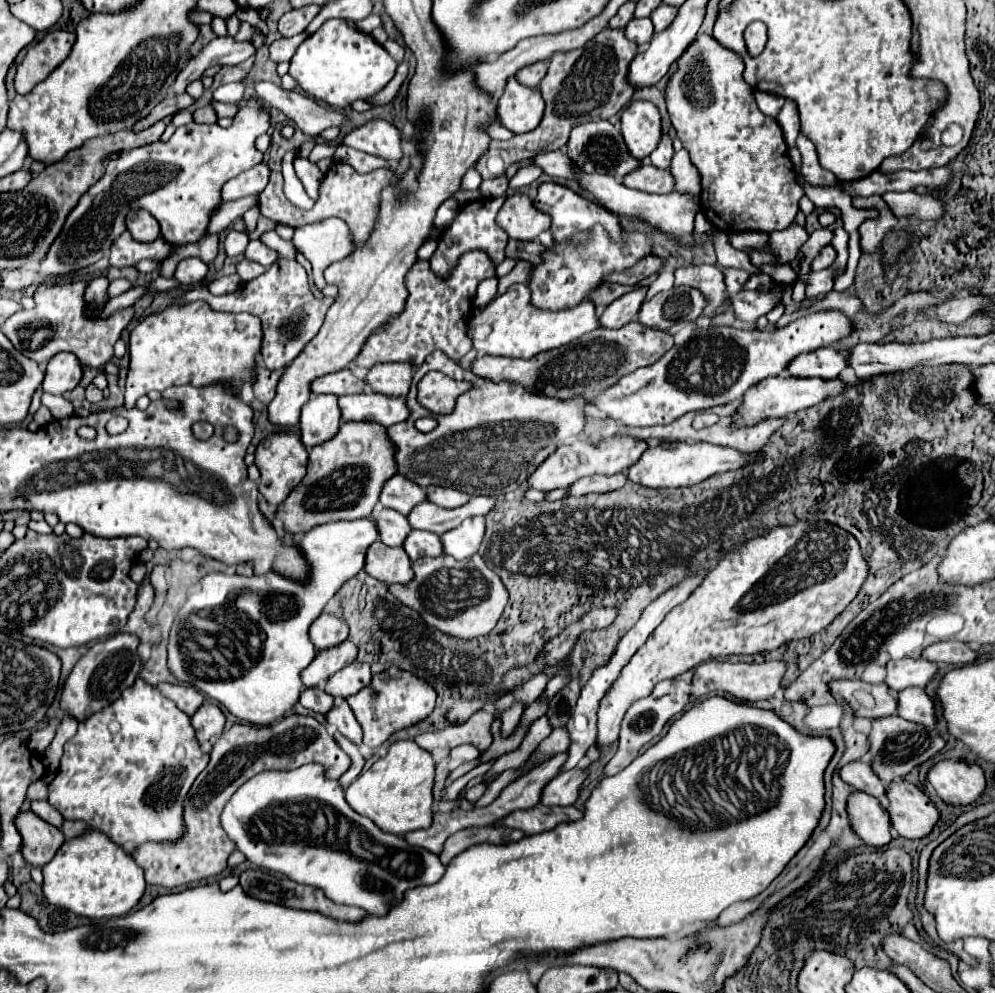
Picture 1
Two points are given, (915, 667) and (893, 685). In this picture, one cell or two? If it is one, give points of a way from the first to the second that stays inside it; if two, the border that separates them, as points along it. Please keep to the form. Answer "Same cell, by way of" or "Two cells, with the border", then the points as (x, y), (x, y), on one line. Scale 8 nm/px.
Same cell, by way of (902, 673)

